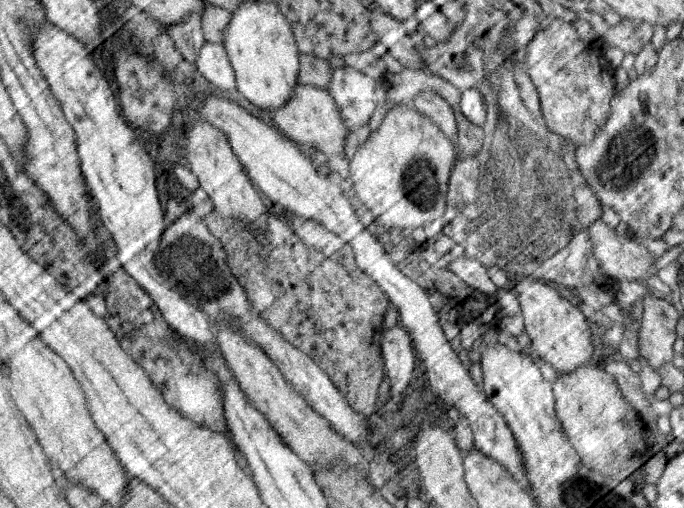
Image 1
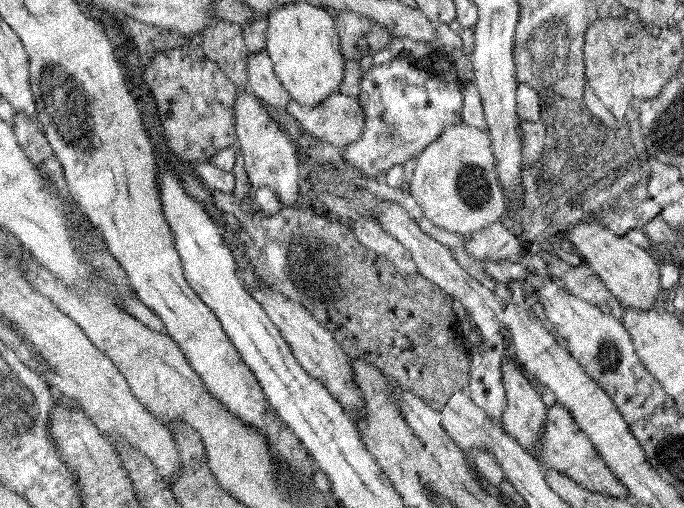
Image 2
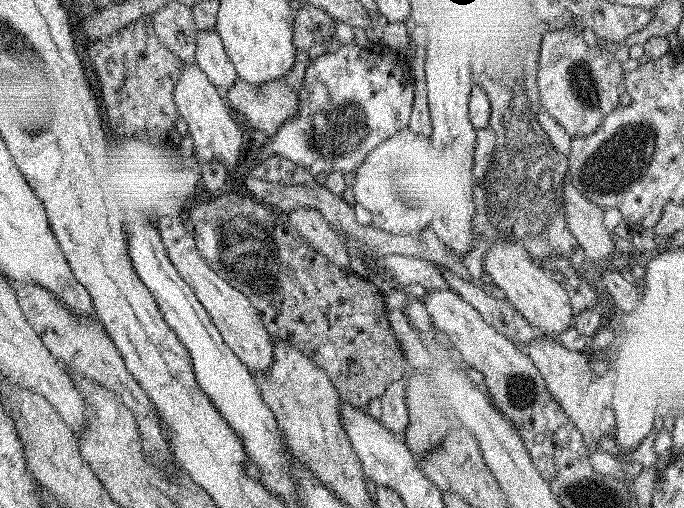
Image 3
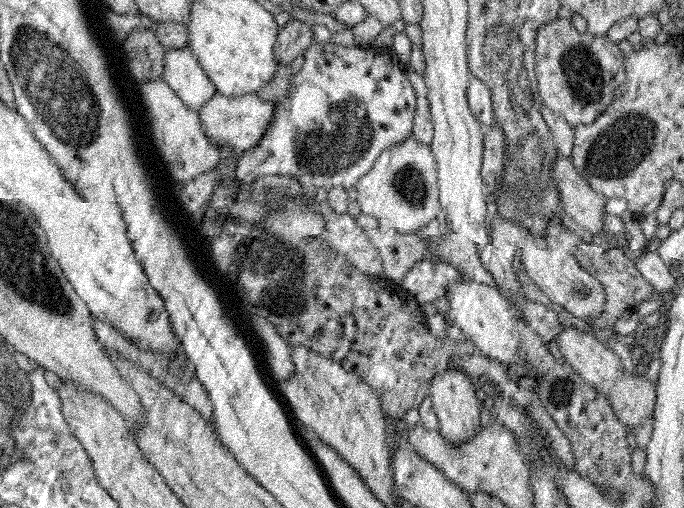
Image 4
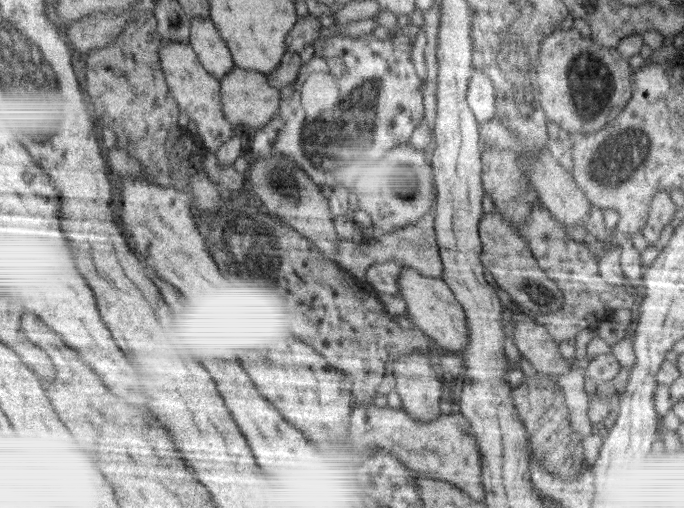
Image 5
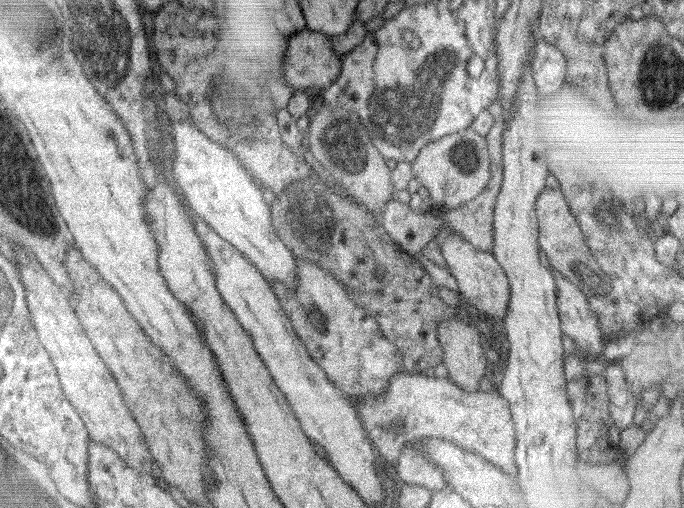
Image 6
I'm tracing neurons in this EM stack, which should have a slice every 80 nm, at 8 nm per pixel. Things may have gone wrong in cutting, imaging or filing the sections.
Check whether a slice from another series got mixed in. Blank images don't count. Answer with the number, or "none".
none

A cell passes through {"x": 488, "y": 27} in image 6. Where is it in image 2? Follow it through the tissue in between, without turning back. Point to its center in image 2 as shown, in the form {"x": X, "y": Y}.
{"x": 408, "y": 102}

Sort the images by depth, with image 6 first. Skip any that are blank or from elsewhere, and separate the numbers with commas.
6, 5, 4, 3, 2, 1

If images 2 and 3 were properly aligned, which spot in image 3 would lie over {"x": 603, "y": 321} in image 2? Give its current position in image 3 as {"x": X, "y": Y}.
{"x": 517, "y": 356}

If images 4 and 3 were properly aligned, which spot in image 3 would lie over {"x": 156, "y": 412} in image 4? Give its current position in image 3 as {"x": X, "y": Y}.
{"x": 87, "y": 398}

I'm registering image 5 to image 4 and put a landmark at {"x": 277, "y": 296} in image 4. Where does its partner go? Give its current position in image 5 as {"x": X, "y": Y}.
{"x": 257, "y": 274}

